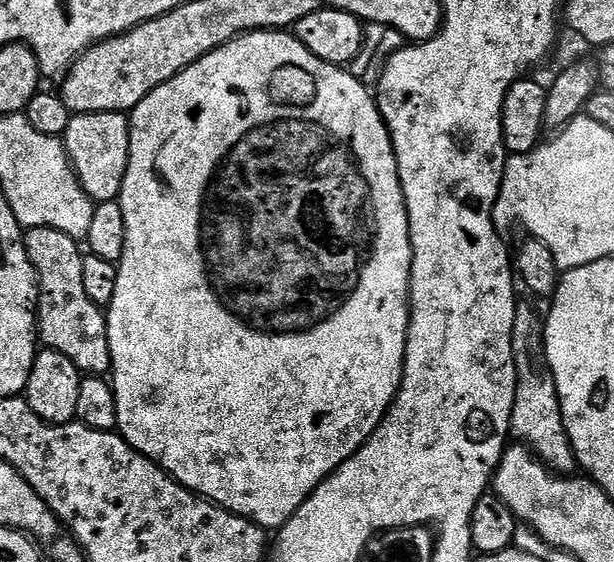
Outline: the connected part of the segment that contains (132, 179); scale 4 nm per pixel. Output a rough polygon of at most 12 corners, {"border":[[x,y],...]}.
{"border":[[254,30],[130,111],[117,430],[278,531],[403,379],[376,99]]}

